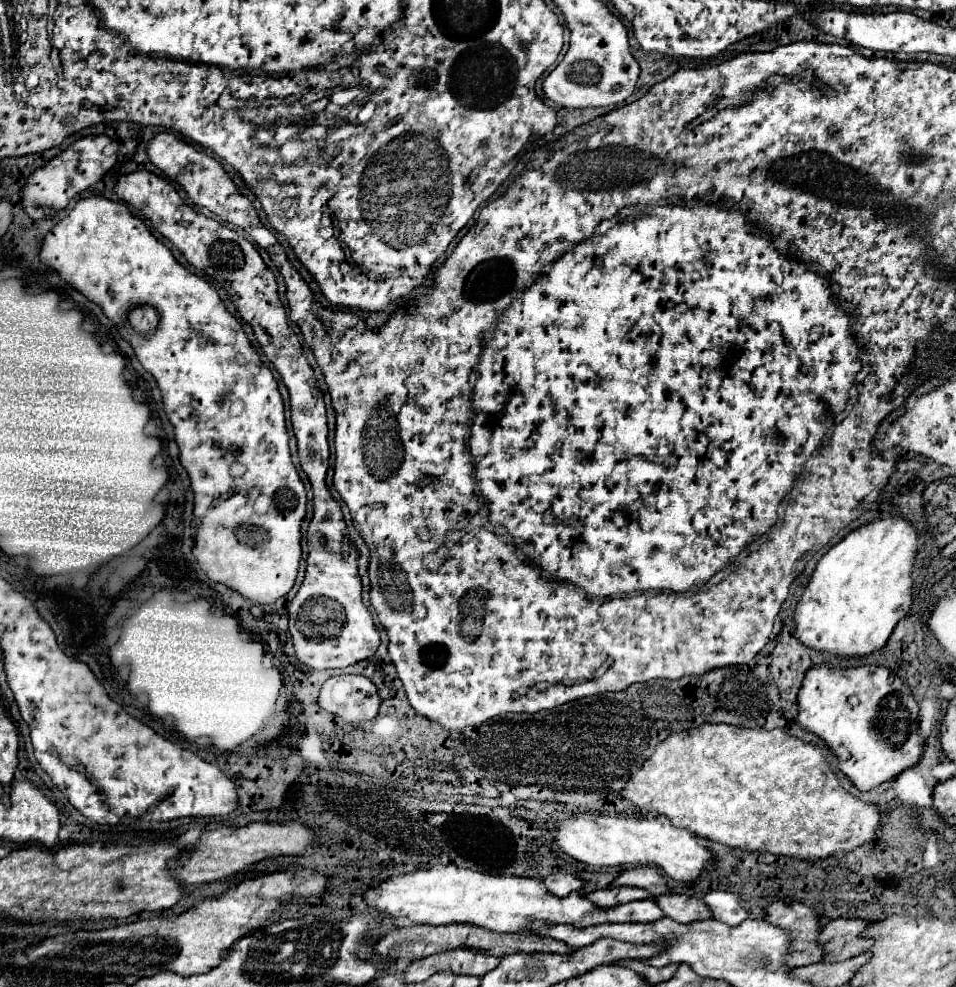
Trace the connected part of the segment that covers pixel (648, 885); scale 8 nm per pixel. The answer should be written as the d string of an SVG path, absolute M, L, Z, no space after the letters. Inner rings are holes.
M641 865L635 869L627 869L623 871L617 881L613 881L613 885L629 885L629 887L641 887L647 889L649 893L663 895L663 893L671 893L671 889L667 887L667 879L665 875L659 873L659 869L651 867L651 865Z

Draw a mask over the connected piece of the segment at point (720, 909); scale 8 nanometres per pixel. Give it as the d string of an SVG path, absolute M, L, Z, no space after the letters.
M711 891L703 897L703 901L713 909L713 917L731 927L739 925L749 917L749 911L743 907L743 901L737 893L731 891Z

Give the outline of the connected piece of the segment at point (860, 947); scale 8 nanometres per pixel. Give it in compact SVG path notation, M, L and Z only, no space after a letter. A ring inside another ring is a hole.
M843 917L827 923L825 933L821 933L821 937L825 937L825 945L829 945L829 957L825 957L823 961L841 961L845 957L853 957L867 951L865 941L859 941L859 935L867 925L869 921Z

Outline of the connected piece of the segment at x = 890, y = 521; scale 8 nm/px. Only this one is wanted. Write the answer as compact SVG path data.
M895 515L873 519L845 535L817 563L795 609L795 635L805 645L839 657L861 657L881 649L913 603L911 571L919 539L915 523Z

